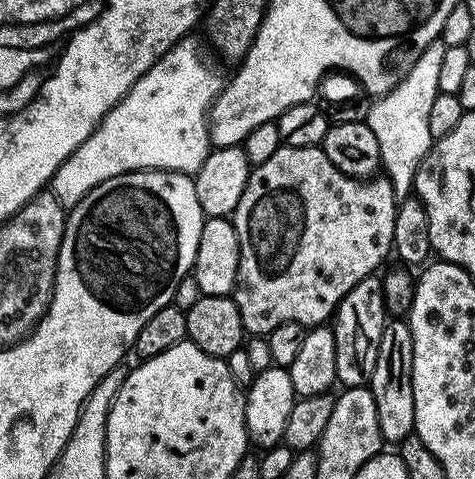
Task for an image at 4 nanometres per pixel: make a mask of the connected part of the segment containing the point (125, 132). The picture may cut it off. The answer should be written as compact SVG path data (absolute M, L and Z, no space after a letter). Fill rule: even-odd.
M187 37L164 53L132 85L132 89L102 119L102 123L60 165L52 180L54 196L69 209L96 185L129 171L181 171L193 176L210 156L208 116L220 83L202 64L193 38Z

